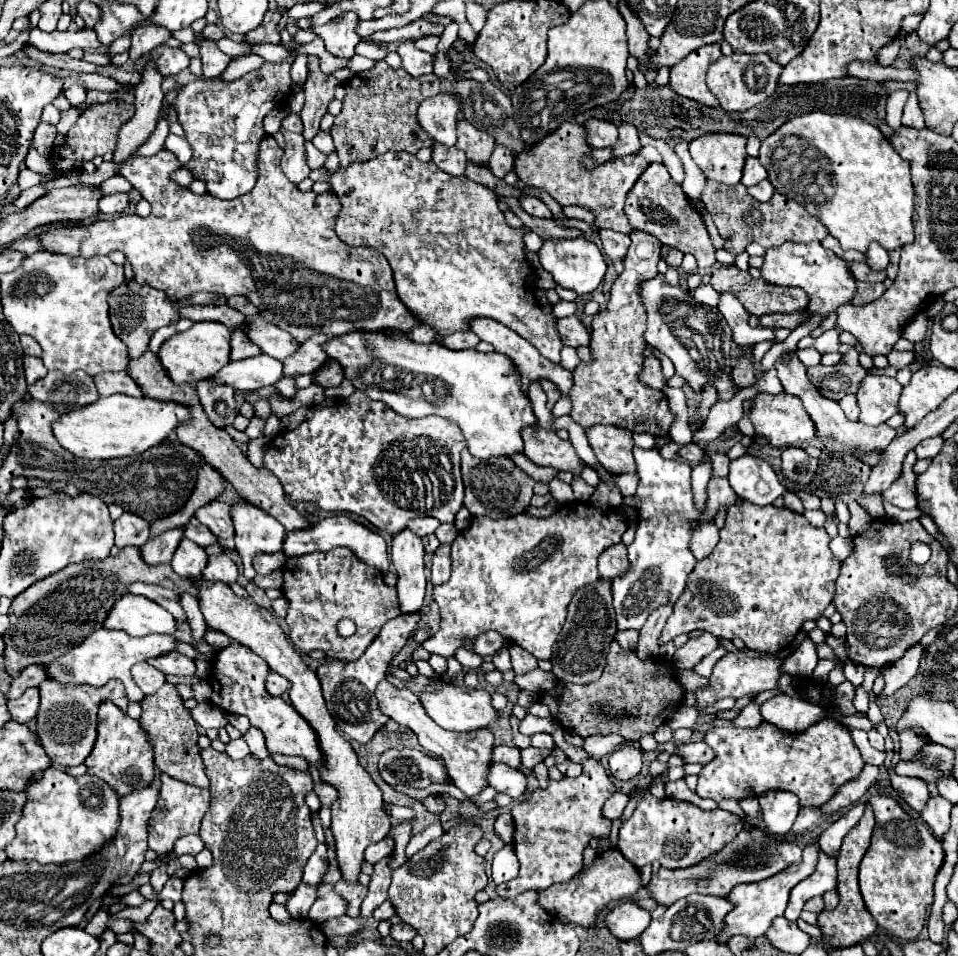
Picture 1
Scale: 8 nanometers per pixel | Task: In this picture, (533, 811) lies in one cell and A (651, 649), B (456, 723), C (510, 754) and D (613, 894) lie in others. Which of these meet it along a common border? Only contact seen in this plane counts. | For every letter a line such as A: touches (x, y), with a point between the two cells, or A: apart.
A: apart
B: apart
C: apart
D: touches (563, 881)

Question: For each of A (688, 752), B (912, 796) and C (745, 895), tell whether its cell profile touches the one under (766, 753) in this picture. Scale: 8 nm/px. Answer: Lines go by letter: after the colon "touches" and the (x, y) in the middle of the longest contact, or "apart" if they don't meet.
A: touches (711, 749)
B: apart
C: apart

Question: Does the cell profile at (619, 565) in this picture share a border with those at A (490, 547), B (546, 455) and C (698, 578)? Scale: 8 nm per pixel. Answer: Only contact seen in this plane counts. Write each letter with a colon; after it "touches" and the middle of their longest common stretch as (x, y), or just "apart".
A: touches (601, 553)
B: apart
C: apart

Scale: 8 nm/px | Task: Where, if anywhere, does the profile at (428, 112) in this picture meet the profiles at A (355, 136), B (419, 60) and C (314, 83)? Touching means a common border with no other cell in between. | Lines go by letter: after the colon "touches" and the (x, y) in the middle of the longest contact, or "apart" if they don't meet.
A: touches (418, 119)
B: apart
C: apart

